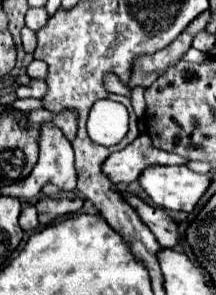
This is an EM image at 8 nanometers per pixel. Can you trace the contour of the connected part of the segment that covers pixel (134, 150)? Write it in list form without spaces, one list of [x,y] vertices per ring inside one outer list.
[[[138,136],[124,150],[114,152],[108,162],[104,162],[104,174],[114,182],[134,182],[140,174],[150,166],[172,166],[172,164],[188,164],[188,158],[178,154],[156,150],[148,136]]]

